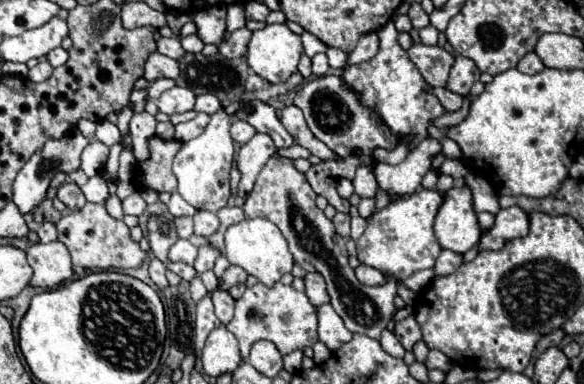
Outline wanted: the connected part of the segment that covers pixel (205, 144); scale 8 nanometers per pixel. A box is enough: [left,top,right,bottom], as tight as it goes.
[173,108,235,212]

